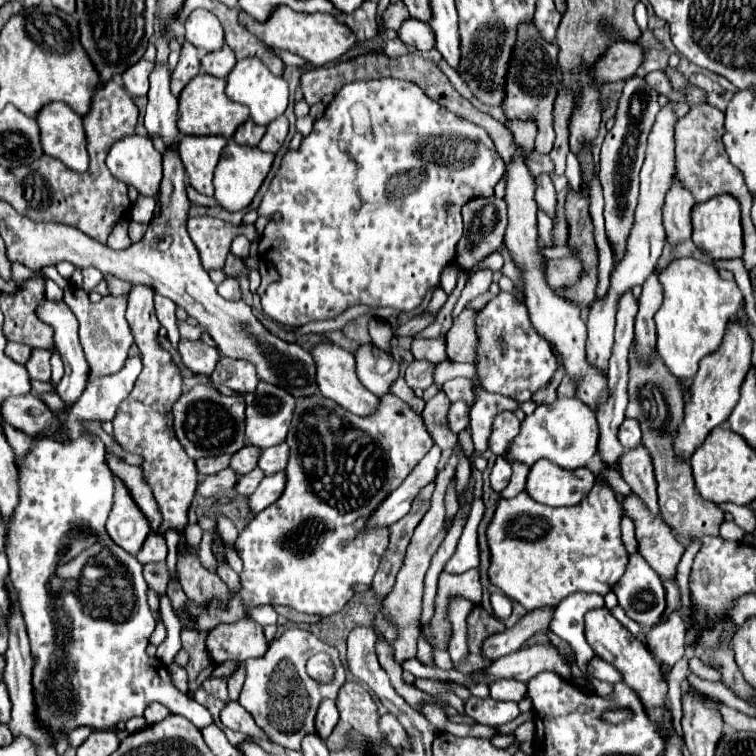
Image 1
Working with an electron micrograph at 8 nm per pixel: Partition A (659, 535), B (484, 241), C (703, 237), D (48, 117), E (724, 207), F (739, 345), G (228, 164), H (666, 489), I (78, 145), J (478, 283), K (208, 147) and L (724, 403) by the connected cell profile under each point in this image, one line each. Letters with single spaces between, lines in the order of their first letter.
A
B
C E
D I
F L
G
H
J
K

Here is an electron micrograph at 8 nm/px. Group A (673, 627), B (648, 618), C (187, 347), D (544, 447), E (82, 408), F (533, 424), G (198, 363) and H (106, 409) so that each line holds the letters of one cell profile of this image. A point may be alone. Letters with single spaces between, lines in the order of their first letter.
A
B
C G
D F
E H

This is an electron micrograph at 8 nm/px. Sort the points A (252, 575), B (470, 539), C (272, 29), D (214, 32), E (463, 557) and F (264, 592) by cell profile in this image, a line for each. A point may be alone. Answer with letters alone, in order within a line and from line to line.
A F
B E
C
D

